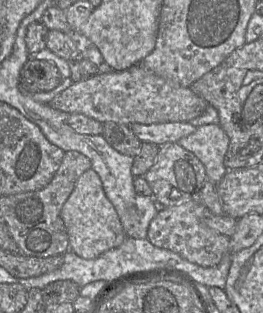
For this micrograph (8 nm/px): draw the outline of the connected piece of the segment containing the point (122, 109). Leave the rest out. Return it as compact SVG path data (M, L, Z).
M140 64L124 71L96 73L89 78L73 82L54 97L49 107L71 114L83 114L102 124L115 122L130 125L166 122L189 122L201 116L208 103L190 87L179 87L146 70Z

